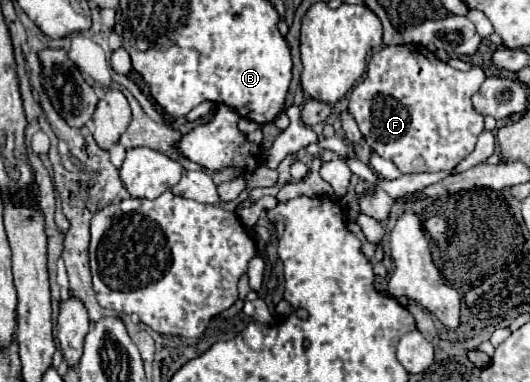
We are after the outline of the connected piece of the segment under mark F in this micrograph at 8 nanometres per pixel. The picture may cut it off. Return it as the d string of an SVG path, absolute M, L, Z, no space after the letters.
M383 47L373 53L367 67L367 77L353 87L349 95L349 113L357 121L371 149L383 159L393 161L403 173L447 171L457 167L475 149L477 137L483 131L483 115L479 111L473 111L471 103L471 97L479 91L483 79L483 69L473 67L467 73L457 71L437 59L427 47Z

